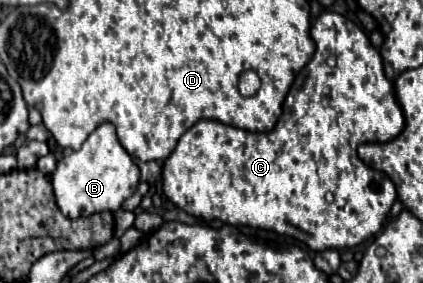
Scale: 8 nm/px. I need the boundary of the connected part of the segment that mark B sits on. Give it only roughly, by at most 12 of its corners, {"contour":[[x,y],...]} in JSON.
{"contour":[[102,123],[52,173],[70,219],[118,211],[140,169]]}

